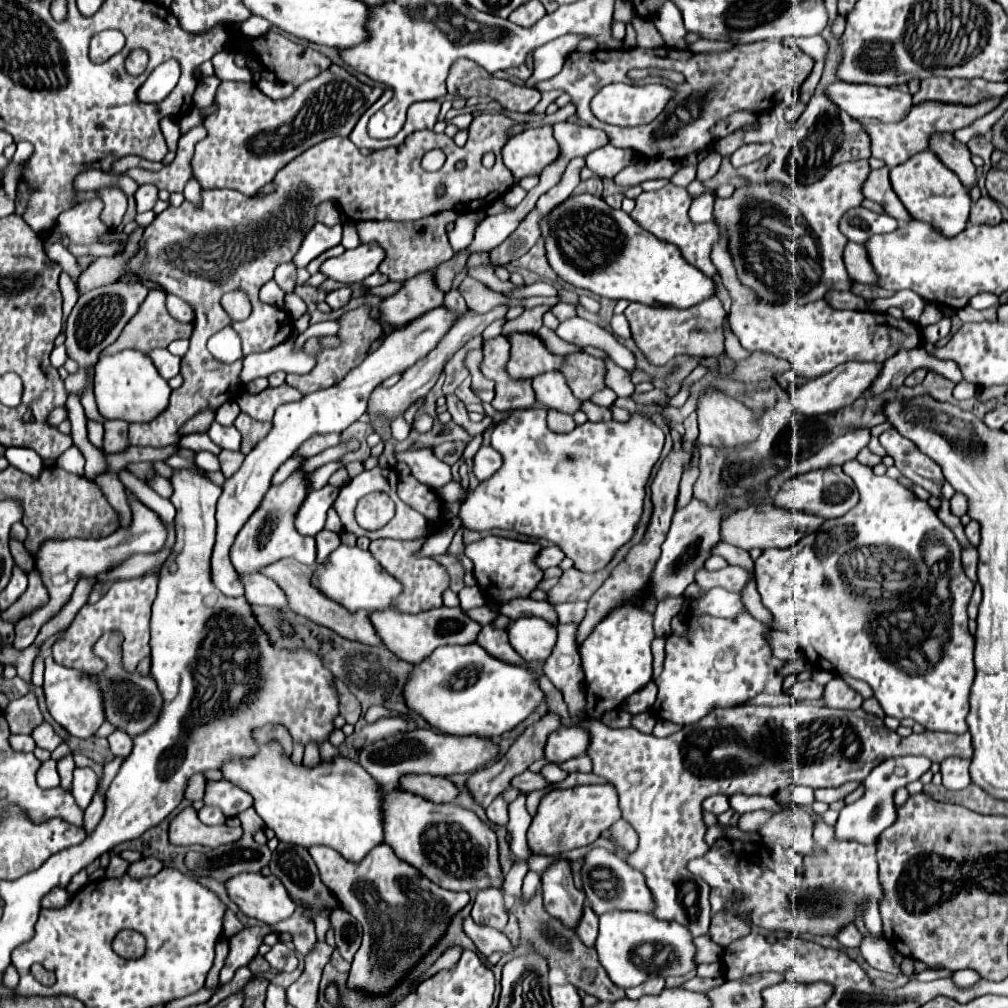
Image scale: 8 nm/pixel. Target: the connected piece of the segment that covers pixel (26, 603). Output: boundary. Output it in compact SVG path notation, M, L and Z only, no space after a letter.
M32 568L28 572L28 588L26 592L18 598L18 602L14 602L10 608L2 610L2 620L16 624L18 620L34 614L36 610L40 610L42 606L48 604L48 590L46 586L42 586L42 576L36 568Z

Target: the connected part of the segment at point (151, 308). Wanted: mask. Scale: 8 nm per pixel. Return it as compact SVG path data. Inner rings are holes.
M154 288L148 292L146 300L142 302L142 306L138 308L138 312L132 316L132 320L124 326L122 334L118 336L118 340L108 346L104 350L104 354L116 354L118 350L126 350L126 348L132 348L132 350L138 350L142 354L150 354L152 350L156 348L166 348L172 340L178 340L178 338L188 338L188 334L192 332L192 324L180 324L176 322L168 312L166 312L166 294L162 290Z

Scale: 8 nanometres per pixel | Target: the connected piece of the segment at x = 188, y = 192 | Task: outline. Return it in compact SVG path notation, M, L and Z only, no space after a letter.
M192 178L192 182L188 184L188 188L184 188L184 196L186 196L186 200L188 200L194 208L200 208L200 206L202 206L202 188L200 188L200 184L196 182L196 178Z

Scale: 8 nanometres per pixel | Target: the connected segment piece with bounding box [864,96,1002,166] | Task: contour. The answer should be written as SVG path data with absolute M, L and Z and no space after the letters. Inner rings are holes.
M1002 96L980 100L974 106L944 104L944 102L920 102L912 108L908 118L904 118L904 122L898 122L898 124L884 124L884 122L870 124L870 122L864 120L864 126L866 126L866 130L870 132L870 138L872 138L872 156L884 160L888 166L898 166L900 162L906 162L912 154L916 154L920 150L926 150L932 134L936 134L936 132L952 134L958 128L970 126L976 118L982 118L984 114L992 112L1000 102L1002 102Z

